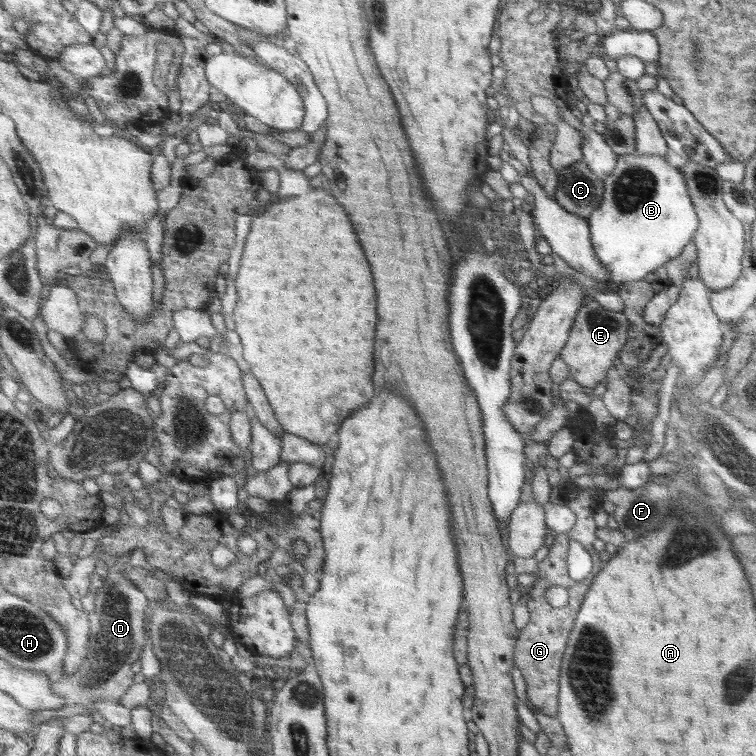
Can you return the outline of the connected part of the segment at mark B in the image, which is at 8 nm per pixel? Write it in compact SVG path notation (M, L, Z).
M618 155L614 170L603 180L603 201L587 221L595 255L608 269L610 283L640 280L682 252L699 228L687 179L662 156Z

